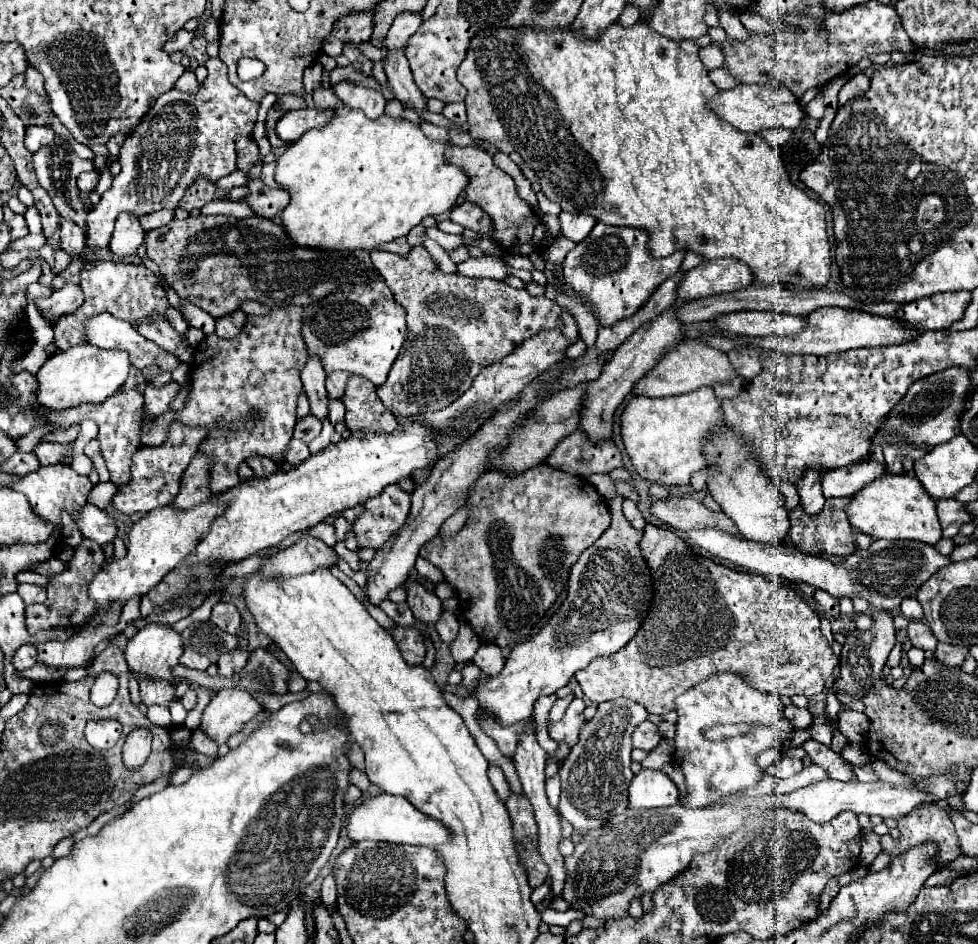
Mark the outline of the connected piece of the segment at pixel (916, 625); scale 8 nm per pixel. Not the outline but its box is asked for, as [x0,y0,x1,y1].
[908,620,938,650]

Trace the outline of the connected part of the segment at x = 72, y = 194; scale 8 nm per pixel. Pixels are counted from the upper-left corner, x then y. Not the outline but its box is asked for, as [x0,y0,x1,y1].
[34,136,94,232]

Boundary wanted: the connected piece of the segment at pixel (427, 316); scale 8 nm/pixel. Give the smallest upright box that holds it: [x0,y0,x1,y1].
[370,246,560,418]

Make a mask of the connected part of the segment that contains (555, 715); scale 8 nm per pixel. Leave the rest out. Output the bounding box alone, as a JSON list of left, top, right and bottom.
[548,694,574,726]

